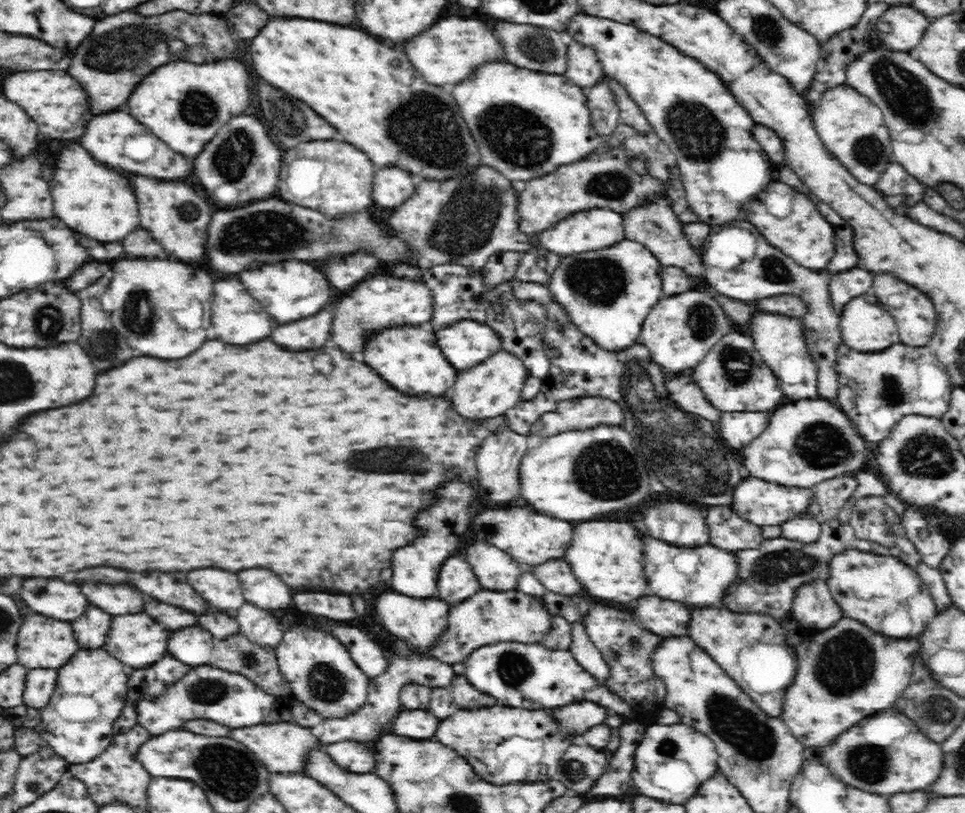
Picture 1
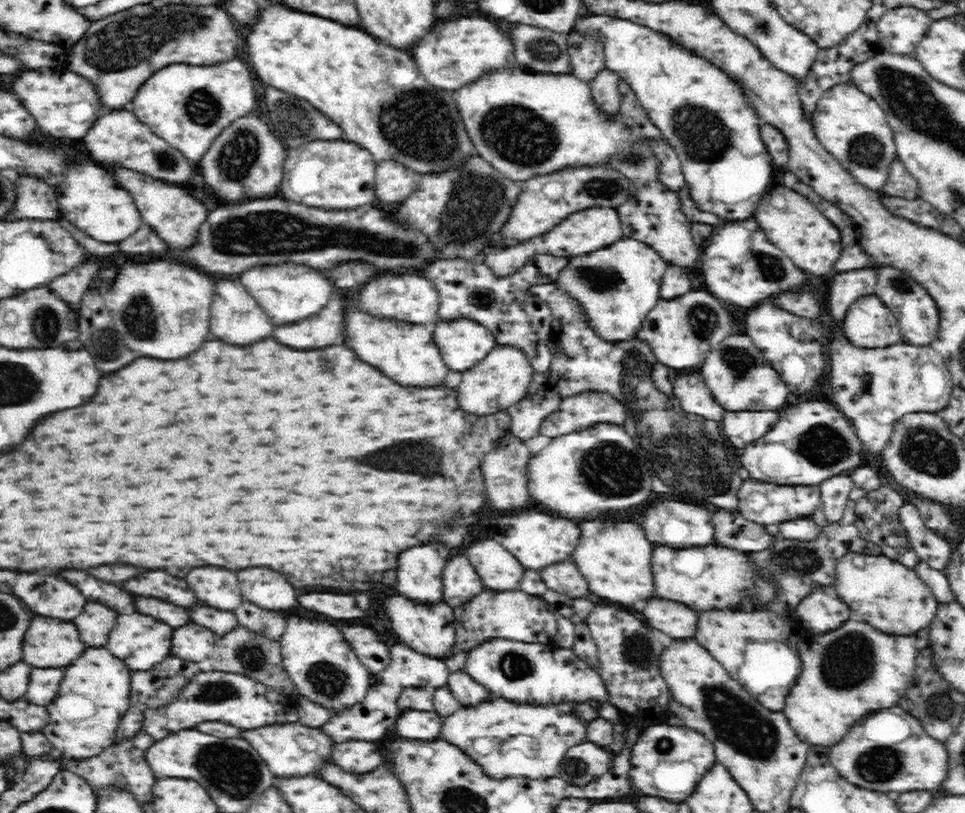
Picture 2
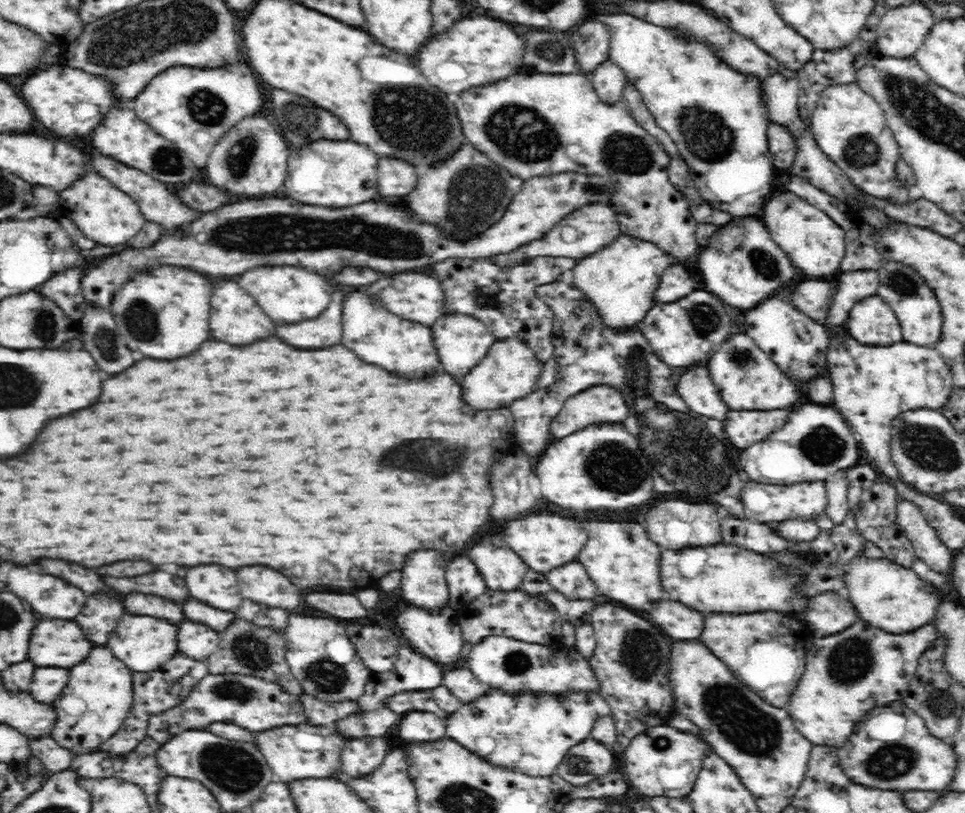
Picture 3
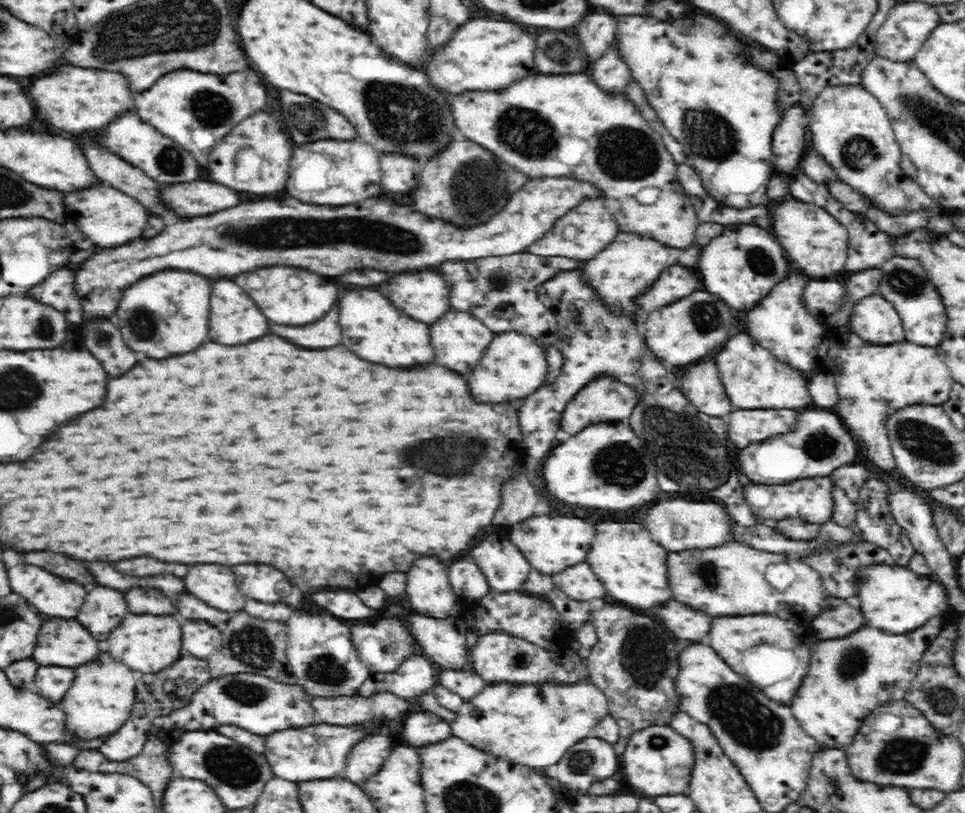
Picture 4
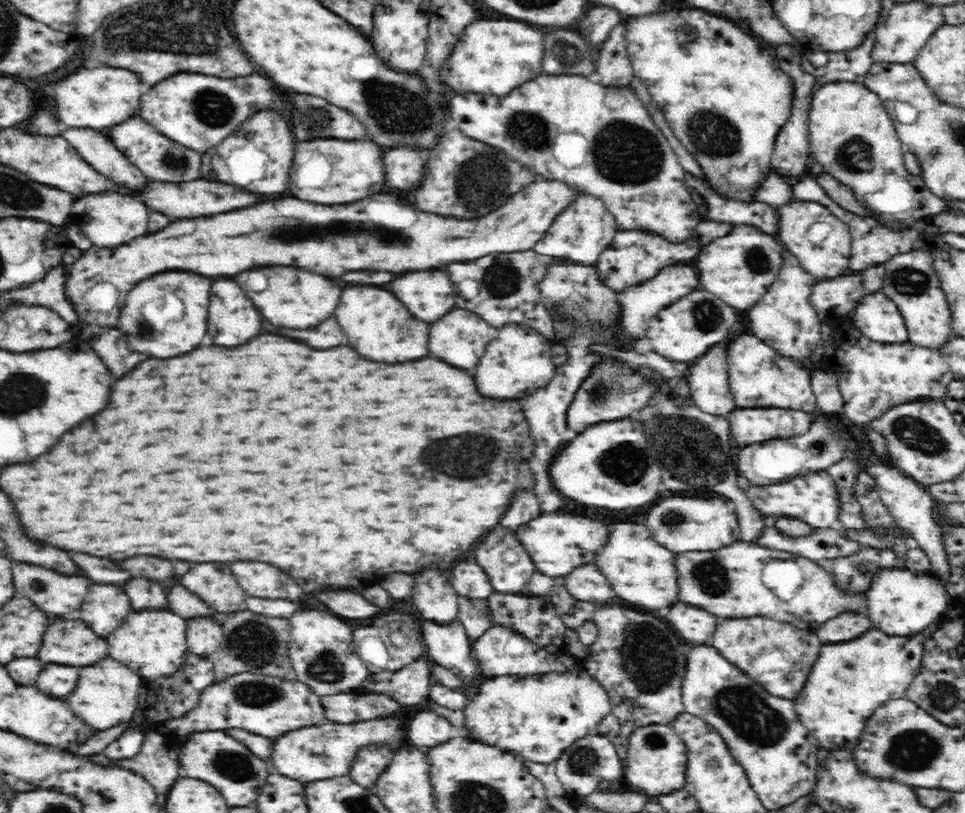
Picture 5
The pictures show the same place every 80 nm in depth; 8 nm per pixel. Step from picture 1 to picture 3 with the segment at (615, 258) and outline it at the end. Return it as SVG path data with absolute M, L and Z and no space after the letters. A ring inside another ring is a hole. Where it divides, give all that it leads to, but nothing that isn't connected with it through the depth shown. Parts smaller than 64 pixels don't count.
M622 234L592 256L578 260L568 277L572 278L573 285L586 291L590 301L598 307L606 325L625 329L640 326L653 304L651 294L660 282L662 273L676 264L682 262L678 262L678 258L674 258L656 243Z

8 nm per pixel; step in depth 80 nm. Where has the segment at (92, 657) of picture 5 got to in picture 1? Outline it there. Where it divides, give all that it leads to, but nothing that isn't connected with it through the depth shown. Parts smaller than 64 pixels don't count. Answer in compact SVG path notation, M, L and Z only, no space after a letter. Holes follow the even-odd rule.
M40 614L28 616L18 636L18 658L26 666L62 668L78 650L80 644L68 622L42 618Z

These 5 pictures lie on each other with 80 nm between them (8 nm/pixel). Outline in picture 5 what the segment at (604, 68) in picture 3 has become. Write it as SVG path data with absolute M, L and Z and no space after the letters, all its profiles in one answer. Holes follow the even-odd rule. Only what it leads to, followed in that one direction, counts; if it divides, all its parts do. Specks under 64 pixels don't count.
M620 20L600 44L595 79L604 86L623 87L635 77L626 43L626 22Z

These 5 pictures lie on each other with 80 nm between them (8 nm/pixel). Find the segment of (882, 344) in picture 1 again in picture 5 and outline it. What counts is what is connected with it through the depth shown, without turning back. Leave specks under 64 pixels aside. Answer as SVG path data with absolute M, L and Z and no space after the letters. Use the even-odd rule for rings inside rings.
M881 290L867 294L854 310L854 325L876 342L908 342L906 323L898 305Z

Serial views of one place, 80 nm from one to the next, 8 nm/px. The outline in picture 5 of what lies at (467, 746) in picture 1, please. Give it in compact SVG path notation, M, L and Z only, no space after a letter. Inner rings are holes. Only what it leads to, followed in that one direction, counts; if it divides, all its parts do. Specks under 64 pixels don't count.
M582 666L577 668L577 672L546 672L546 674L531 674L522 677L522 675L502 675L497 677L490 677L484 680L481 684L481 692L477 695L477 698L474 699L474 702L469 702L472 704L468 708L468 718L464 718L464 722L468 724L466 728L472 733L473 740L480 741L482 743L488 743L490 746L498 746L504 751L508 751L514 754L515 757L525 758L525 760L532 760L533 762L538 762L542 764L554 763L561 754L573 743L576 742L579 738L586 736L588 733L593 732L595 726L598 726L598 723L611 712L612 707L610 704L609 694L601 686L601 684L592 677L588 670L584 669Z

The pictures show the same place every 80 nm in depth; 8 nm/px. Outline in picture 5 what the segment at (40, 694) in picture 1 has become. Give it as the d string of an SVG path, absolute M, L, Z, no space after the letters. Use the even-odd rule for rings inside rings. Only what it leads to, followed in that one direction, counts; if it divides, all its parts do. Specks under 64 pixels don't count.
M46 664L36 686L46 690L46 694L54 694L56 698L66 698L76 690L80 678L80 668L62 666L62 664Z

